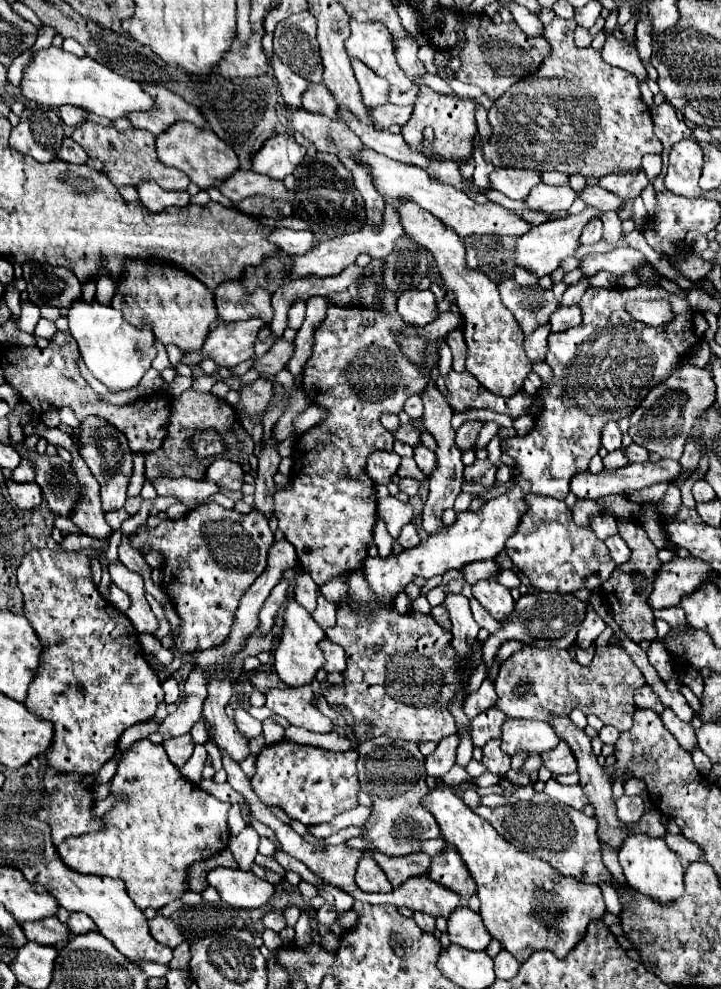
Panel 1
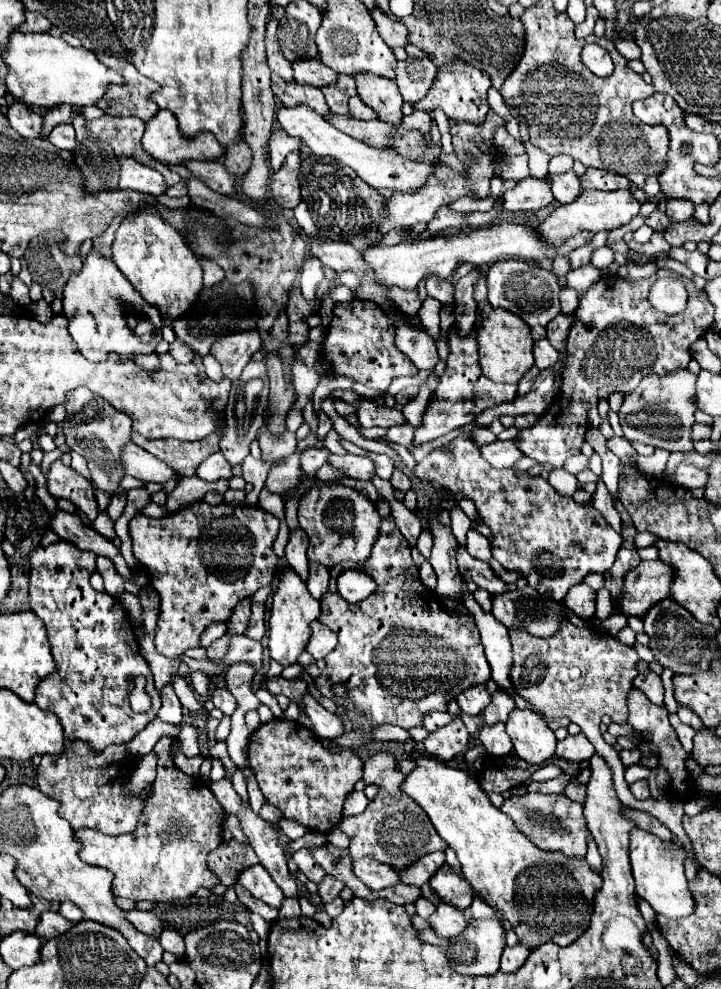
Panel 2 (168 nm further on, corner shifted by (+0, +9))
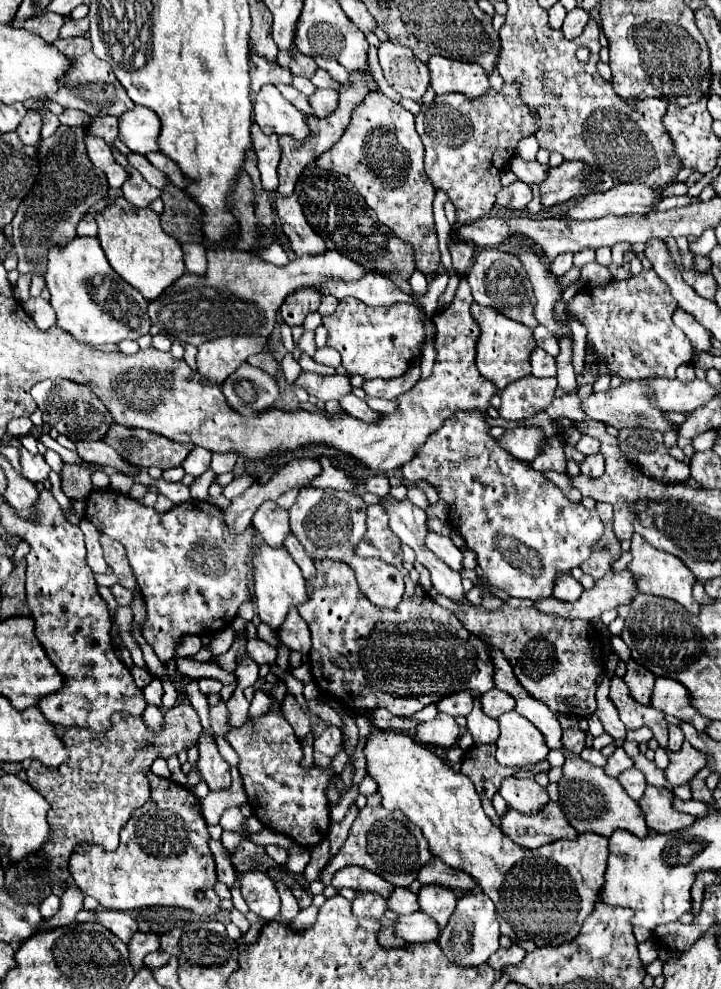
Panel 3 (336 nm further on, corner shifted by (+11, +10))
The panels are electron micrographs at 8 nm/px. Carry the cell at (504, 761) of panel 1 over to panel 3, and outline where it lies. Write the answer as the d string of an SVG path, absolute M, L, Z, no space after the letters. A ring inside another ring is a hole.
M474 701L474 709L470 711L468 719L468 731L474 737L474 743L496 743L498 739L498 721L484 715L480 701Z

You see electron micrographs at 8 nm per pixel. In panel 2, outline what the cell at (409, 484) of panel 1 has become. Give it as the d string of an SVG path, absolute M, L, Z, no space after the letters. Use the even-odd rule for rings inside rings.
M393 470L391 484L393 484L393 488L395 488L395 490L401 490L401 492L407 492L407 490L411 488L411 482L409 482L409 478L407 478L403 472L399 472L399 470Z

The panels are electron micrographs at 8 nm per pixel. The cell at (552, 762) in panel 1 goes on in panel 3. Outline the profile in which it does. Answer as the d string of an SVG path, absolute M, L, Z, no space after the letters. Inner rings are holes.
M568 729L564 731L562 735L562 745L568 753L574 753L574 755L580 755L580 751L586 747L586 735L584 731L574 731L574 729Z

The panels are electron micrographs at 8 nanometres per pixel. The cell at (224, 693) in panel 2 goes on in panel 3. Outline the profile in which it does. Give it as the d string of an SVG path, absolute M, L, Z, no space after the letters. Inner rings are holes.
M200 679L198 685L200 685L200 691L202 691L206 697L210 697L210 695L218 695L220 689L222 689L222 683L216 681L216 679Z

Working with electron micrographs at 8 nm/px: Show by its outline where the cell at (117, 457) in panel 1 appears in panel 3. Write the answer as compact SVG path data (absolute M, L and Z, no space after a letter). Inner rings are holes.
M46 379L32 387L32 397L38 409L44 413L44 423L54 427L60 435L66 435L70 441L100 441L114 423L112 413L92 395L90 387L72 383L68 379Z

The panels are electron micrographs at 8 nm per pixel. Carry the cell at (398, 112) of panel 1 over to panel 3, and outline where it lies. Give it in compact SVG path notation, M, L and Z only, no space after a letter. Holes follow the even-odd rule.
M316 89L316 93L310 97L310 105L318 117L326 117L338 109L338 91Z

